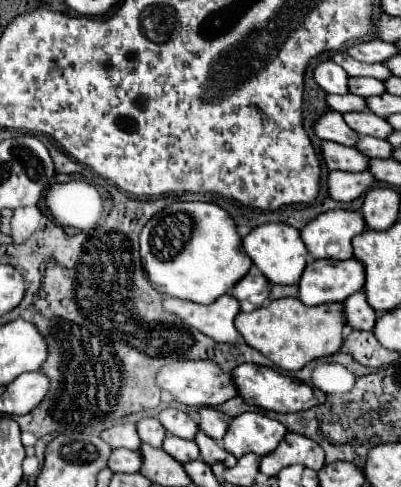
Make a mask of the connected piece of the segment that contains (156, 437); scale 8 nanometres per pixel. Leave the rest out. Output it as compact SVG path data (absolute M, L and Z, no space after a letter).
M141 419L137 423L137 433L141 435L141 441L149 443L151 447L161 447L163 439L167 435L167 431L159 423L159 419Z

